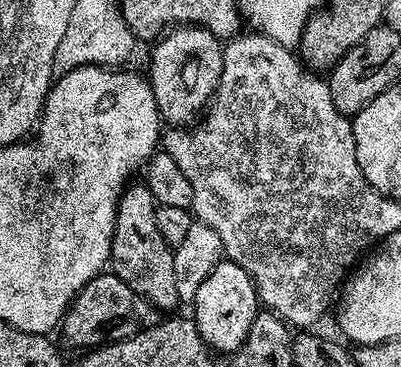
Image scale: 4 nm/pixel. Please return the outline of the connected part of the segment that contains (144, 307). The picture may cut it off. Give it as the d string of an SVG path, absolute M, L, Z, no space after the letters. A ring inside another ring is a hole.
M103 272L88 284L66 307L66 313L60 323L60 334L63 334L74 346L81 348L97 348L107 342L119 342L137 334L139 330L149 327L152 322L152 307L140 295L132 292L124 280L120 280L113 272Z

